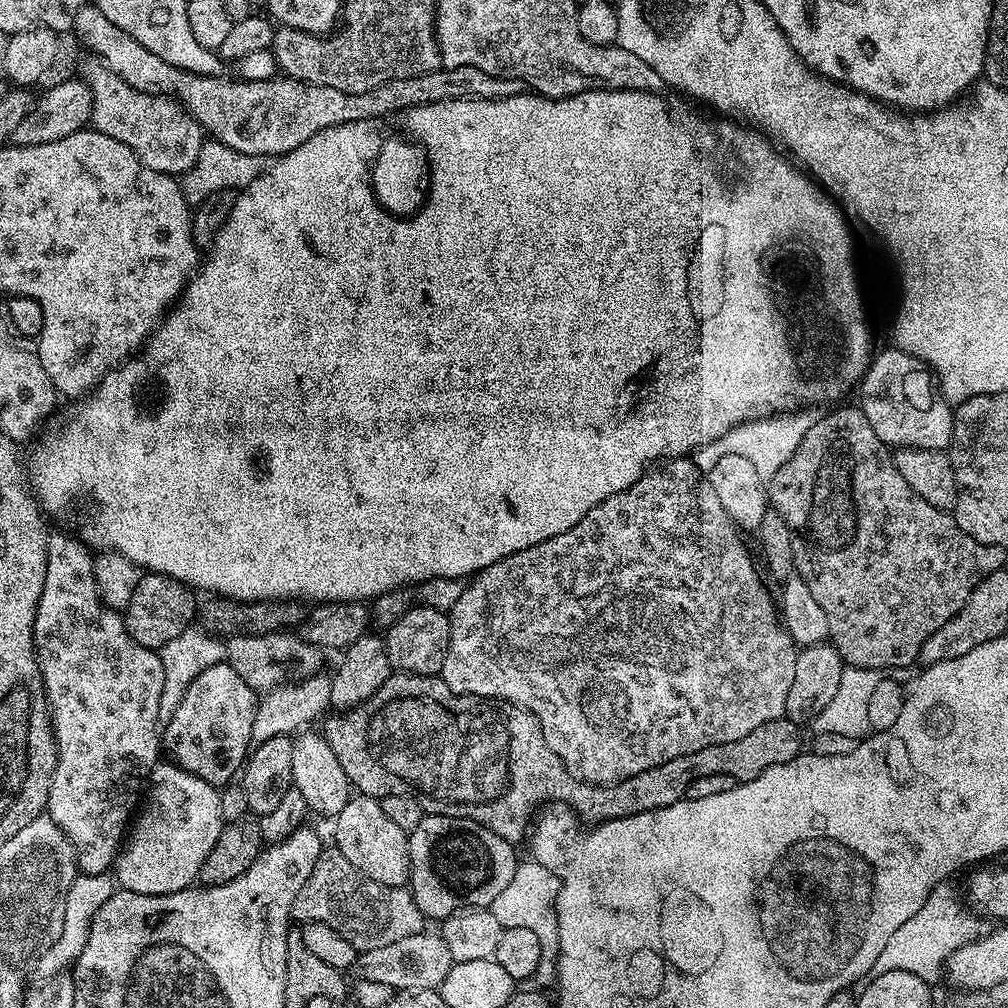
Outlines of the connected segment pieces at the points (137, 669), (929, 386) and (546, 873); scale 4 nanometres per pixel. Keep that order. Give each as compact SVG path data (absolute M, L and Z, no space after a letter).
M56 530L48 537L46 582L42 586L42 598L38 598L32 627L40 680L48 698L52 732L56 735L56 765L46 815L70 838L76 851L77 869L85 876L100 876L113 867L137 807L136 795L140 787L142 792L162 756L158 702L162 702L164 675L159 651L134 642L126 630L123 615L105 606L94 582L94 556L88 545L75 535L68 535L72 534Z
M888 346L885 352L877 351L858 385L858 406L866 414L874 434L882 442L898 448L925 448L944 450L952 443L953 409L940 392L940 381L928 365L908 352Z
M528 858L526 862L517 863L514 878L494 898L490 911L501 923L503 929L522 926L522 930L531 930L542 946L542 962L538 966L534 980L541 989L552 990L556 987L556 960L560 956L560 939L558 938L558 918L556 917L556 899L560 893L560 879L546 866Z

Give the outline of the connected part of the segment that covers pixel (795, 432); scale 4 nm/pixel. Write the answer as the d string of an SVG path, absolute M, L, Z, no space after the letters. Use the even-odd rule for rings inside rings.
M789 410L775 416L762 416L758 420L747 420L744 424L735 424L729 432L722 434L717 440L708 444L701 444L694 453L696 467L707 469L718 458L726 454L739 454L747 458L758 470L758 474L765 482L772 479L786 462L790 462L790 454L798 450L802 438L806 438L806 430L810 430L814 419L808 410Z

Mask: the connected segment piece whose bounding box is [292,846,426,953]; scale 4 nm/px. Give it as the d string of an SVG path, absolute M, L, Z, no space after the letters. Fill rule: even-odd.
M335 846L329 847L329 852L328 849L321 851L318 862L314 862L314 870L310 870L306 886L302 886L294 898L292 916L300 922L322 922L331 926L356 948L357 953L390 946L390 942L410 938L410 934L418 934L426 928L426 918L418 910L407 887L382 886L382 882L366 878L357 868L350 866L350 862L346 862Z

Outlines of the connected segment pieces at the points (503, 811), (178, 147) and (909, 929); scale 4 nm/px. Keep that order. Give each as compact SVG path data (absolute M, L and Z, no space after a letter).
M396 672L389 680L382 682L380 689L369 700L356 708L340 710L332 715L323 721L323 738L330 744L330 750L334 750L342 770L346 770L349 785L359 795L379 798L394 794L398 790L397 776L404 783L401 785L411 789L427 815L473 820L486 826L486 830L494 830L498 838L513 846L519 845L520 839L520 843L525 839L534 813L549 802L565 804L576 811L577 817L585 825L595 826L614 818L630 818L630 814L642 814L646 810L670 806L685 799L690 782L698 778L726 774L737 782L753 780L762 774L762 770L790 762L802 752L801 725L781 718L750 730L750 734L746 734L746 738L738 738L738 742L702 746L702 750L694 750L694 754L670 758L670 762L642 770L642 774L634 774L622 782L591 784L574 778L562 758L558 758L558 754L548 748L542 726L527 708L519 708L517 704L508 704L504 700L459 696L439 676L415 676L409 672Z
M92 58L89 61L82 73L82 79L92 91L91 127L130 146L130 150L134 150L139 160L150 166L150 170L175 177L190 171L200 157L201 146L206 143L206 136L200 125L175 99L134 90L126 81L105 68L99 60Z
M948 882L938 884L930 898L926 898L922 910L918 910L910 922L902 922L896 933L890 934L890 942L886 942L882 954L878 954L878 962L870 966L869 977L886 974L890 970L906 970L929 982L935 982L939 976L941 979L942 969L954 950L958 950L974 936L974 932L971 932L972 920L968 917L969 909L956 901L956 892L950 885Z

